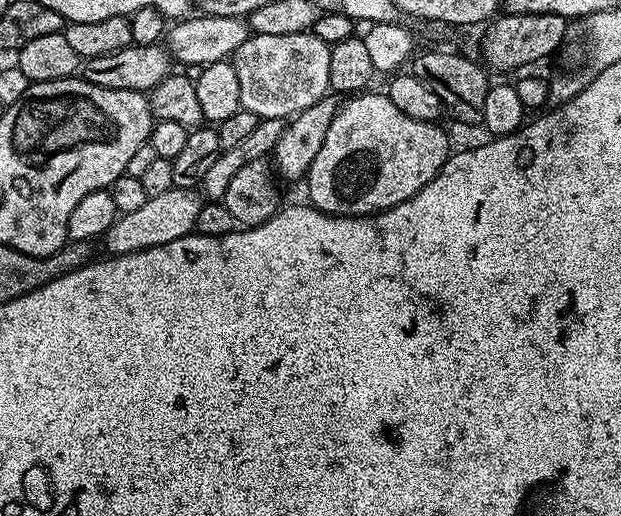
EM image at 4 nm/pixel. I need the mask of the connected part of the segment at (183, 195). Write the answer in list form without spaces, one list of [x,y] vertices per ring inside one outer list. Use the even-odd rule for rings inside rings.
[[[174,188],[162,192],[159,196],[151,196],[147,204],[142,204],[136,212],[120,215],[111,224],[111,228],[105,231],[103,235],[104,253],[109,256],[134,254],[140,250],[155,248],[159,244],[167,244],[171,240],[179,240],[183,236],[192,234],[202,205],[202,199],[193,190]]]

